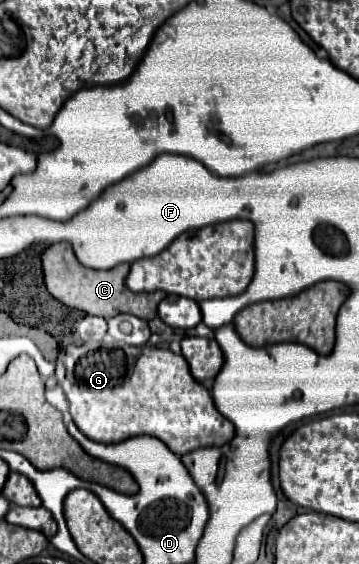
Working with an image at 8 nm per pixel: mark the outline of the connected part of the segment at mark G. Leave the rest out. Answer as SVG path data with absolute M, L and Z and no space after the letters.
M105 336L101 342L67 346L57 358L55 378L67 396L75 426L97 442L121 442L139 434L149 434L163 440L171 452L187 454L203 446L223 446L235 436L235 426L217 412L207 388L193 380L185 358L171 350L127 346L125 342L115 342Z

